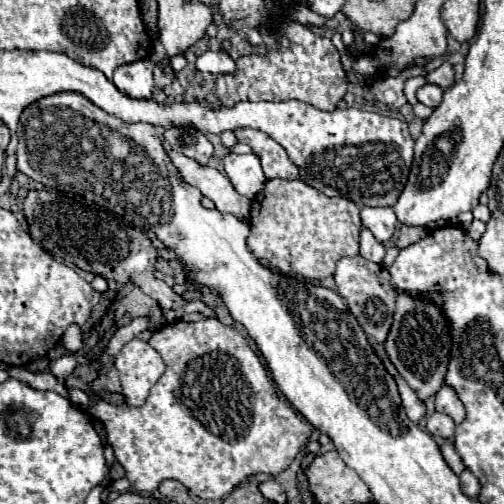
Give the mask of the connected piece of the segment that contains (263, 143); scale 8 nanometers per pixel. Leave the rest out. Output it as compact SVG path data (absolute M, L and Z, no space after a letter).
M236 128L234 130L238 142L244 142L252 148L252 152L256 156L260 156L262 160L262 168L266 178L284 178L284 180L296 180L300 178L298 166L288 160L286 150L274 142L268 134L258 132L258 130L250 130L250 128Z

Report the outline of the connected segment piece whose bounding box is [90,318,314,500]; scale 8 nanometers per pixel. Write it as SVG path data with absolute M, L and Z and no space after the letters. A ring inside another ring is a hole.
M204 318L204 320L198 320L198 322L184 322L184 320L178 320L174 324L166 324L162 326L160 330L156 330L152 334L152 338L148 340L148 344L160 352L164 364L166 364L166 372L160 376L160 380L150 388L150 394L148 394L148 400L142 404L142 406L128 406L128 404L110 404L106 400L96 400L92 406L90 406L90 414L98 420L104 422L106 426L106 432L108 432L108 442L112 444L114 448L114 456L118 458L118 462L124 466L126 470L126 478L130 482L130 486L134 486L134 490L138 492L156 492L158 490L158 484L166 478L172 478L172 480L180 480L192 494L196 494L198 498L224 498L228 496L240 482L244 482L248 476L254 476L258 472L262 474L268 474L268 476L278 476L280 472L284 472L290 462L296 458L296 454L300 452L300 448L308 442L310 434L312 434L312 426L310 424L304 424L304 418L292 408L290 402L286 402L280 392L276 390L276 384L274 380L270 378L266 366L260 362L258 354L252 352L248 348L248 344L244 342L244 338L232 328L232 326L224 326L218 318Z

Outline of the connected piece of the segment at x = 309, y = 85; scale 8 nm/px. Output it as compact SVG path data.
M286 20L276 30L276 44L268 54L242 56L236 60L232 74L218 76L214 84L214 96L222 106L234 106L240 100L302 100L318 110L336 110L336 104L348 90L346 72L340 62L340 52L328 36L312 32L300 22Z

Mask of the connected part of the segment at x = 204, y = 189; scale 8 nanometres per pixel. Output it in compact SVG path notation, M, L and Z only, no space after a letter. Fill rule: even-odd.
M168 150L168 154L172 158L172 164L180 170L184 182L196 186L202 196L210 198L216 204L220 212L230 212L242 220L250 218L250 200L238 194L222 172L210 166L202 166L196 160L190 160L184 154L176 154L172 150Z

